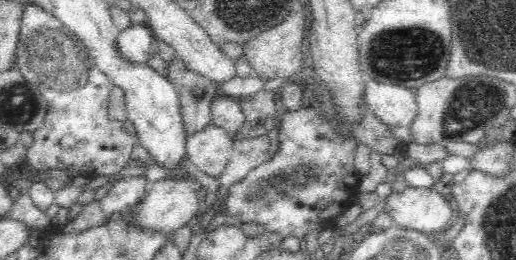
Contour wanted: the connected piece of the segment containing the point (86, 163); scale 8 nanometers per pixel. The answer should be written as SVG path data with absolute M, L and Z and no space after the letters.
M91 65L87 83L79 85L71 91L55 91L47 85L49 91L44 95L47 95L45 98L49 103L48 117L43 127L39 127L34 133L31 133L32 138L30 145L27 146L25 157L29 167L33 168L36 173L47 169L75 167L79 173L94 178L99 175L101 177L114 177L127 166L128 162L132 160L131 152L135 145L139 144L139 141L136 135L131 135L129 131L125 131L122 123L109 117L109 95L111 95L113 86L113 80L97 65Z

